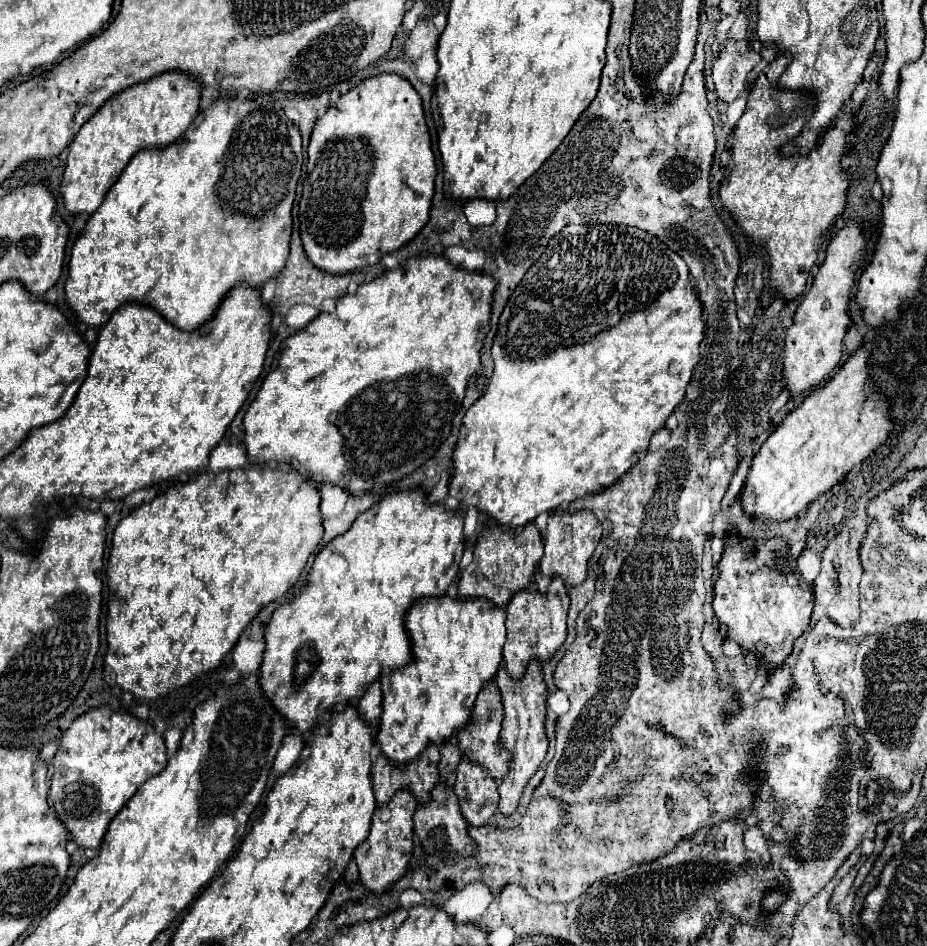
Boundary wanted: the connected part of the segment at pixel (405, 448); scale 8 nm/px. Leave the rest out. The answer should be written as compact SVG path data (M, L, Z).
M427 256L427 258L411 258L405 266L399 266L383 278L361 284L357 288L357 294L341 296L337 300L337 308L331 314L321 312L307 328L291 334L287 340L281 342L281 352L277 358L277 366L267 374L267 378L261 384L261 390L257 392L255 400L251 402L245 418L243 418L243 444L247 450L249 462L275 462L281 466L291 466L297 462L307 476L311 476L315 482L331 482L335 486L345 488L351 496L363 496L367 492L373 492L375 488L383 488L395 480L401 480L403 476L415 472L421 468L447 440L451 432L451 420L457 412L457 406L463 402L465 386L475 370L479 370L479 350L483 348L483 338L489 332L489 316L491 316L491 292L495 284L491 276L483 276L477 272L467 272L463 268L451 266L445 262L443 256Z

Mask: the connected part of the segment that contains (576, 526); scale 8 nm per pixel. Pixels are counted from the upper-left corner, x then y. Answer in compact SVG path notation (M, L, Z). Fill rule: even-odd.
M577 512L577 514L553 514L549 518L547 534L543 536L545 544L545 556L541 558L535 578L539 584L549 584L555 576L559 576L567 586L579 586L587 578L589 560L593 556L593 550L597 548L601 540L601 524L591 512Z

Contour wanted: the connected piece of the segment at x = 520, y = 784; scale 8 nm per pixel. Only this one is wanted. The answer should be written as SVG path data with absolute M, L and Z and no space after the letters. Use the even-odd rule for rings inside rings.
M531 662L527 666L527 672L523 676L523 680L511 680L507 676L507 670L501 666L497 672L497 686L503 694L503 706L505 706L505 720L503 720L503 730L499 736L499 744L511 752L511 766L507 776L503 778L501 786L499 786L499 812L503 816L513 816L519 808L523 790L527 786L527 782L531 780L531 776L537 772L539 764L543 762L547 748L549 748L549 740L545 734L545 714L547 714L547 686L543 682L543 674L541 674L541 666L539 662Z

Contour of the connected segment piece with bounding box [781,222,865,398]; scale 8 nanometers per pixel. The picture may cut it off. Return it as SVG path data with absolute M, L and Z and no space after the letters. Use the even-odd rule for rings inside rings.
M849 222L845 228L837 232L827 248L827 256L819 266L819 272L813 280L811 290L805 294L803 302L795 312L795 322L785 330L785 358L783 358L783 386L789 390L791 398L809 392L813 386L823 384L843 352L843 338L849 328L847 304L849 294L855 284L855 272L863 264L865 240L859 224Z

